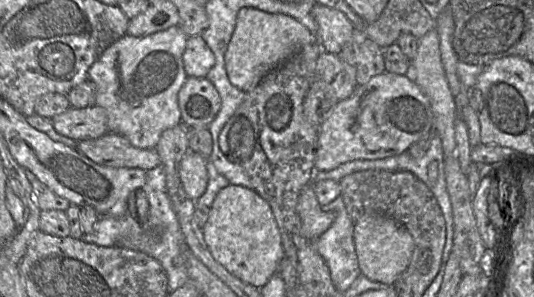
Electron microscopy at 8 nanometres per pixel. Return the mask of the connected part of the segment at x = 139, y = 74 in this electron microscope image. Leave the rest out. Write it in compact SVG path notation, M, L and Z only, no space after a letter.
M177 25L143 37L125 34L111 44L90 66L88 79L96 87L95 105L106 111L109 132L124 136L137 148L149 149L156 148L165 130L181 123L177 97L187 78L182 62L186 41L186 34Z

